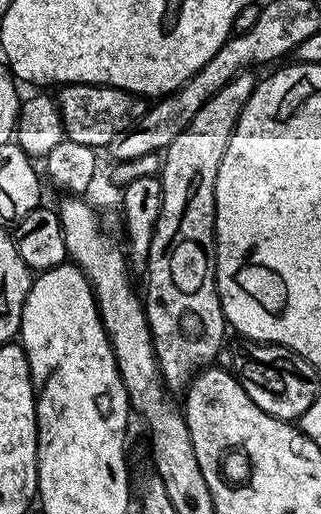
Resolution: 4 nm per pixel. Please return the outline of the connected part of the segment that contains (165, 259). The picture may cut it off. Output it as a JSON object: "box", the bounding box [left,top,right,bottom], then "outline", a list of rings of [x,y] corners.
{"box":[143,73,255,393],"outline":[[[242,73],[223,85],[223,89],[219,89],[219,93],[215,93],[215,97],[211,97],[211,101],[207,101],[207,105],[199,109],[199,113],[195,113],[191,125],[187,125],[187,129],[183,129],[183,133],[179,133],[179,137],[175,137],[175,141],[171,141],[171,145],[165,148],[160,160],[162,211],[154,226],[153,240],[150,243],[147,260],[149,288],[143,291],[143,302],[161,378],[173,393],[177,393],[180,387],[181,390],[188,388],[194,375],[216,360],[213,358],[220,353],[221,342],[225,339],[225,331],[227,332],[221,298],[217,295],[215,181],[229,138],[233,136],[239,117],[253,92],[255,79],[251,76],[252,74]]]}

